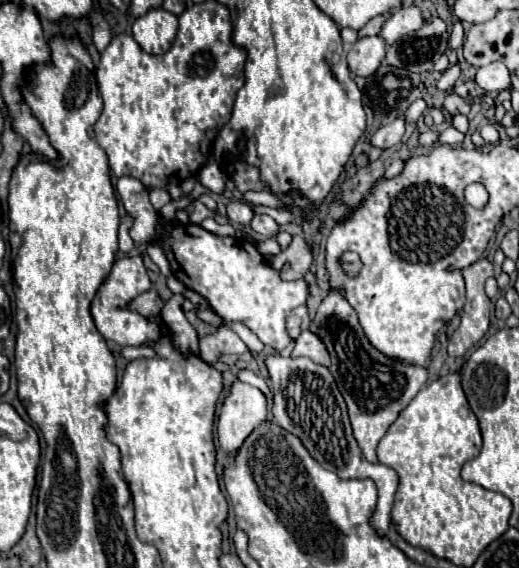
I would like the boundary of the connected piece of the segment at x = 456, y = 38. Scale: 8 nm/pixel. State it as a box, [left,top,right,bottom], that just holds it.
[449,22,463,50]

